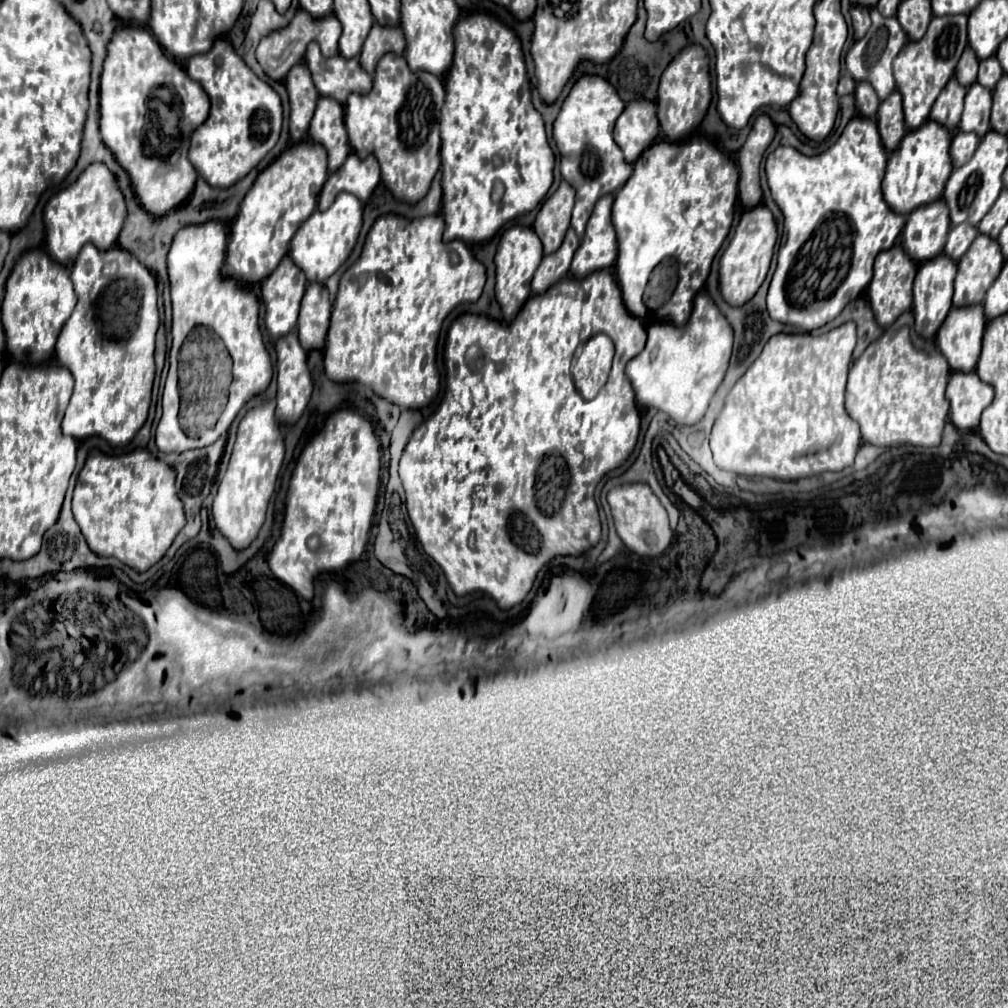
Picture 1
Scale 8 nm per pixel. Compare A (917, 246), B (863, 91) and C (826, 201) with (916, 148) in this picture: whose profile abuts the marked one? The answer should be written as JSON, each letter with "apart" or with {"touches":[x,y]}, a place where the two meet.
{"A":{"touches":[923,205]},"B":"apart","C":{"touches":[882,192]}}

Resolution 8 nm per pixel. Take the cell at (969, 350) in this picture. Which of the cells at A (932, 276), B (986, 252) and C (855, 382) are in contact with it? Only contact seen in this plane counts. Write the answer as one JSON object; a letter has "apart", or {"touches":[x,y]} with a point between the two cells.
{"A":{"touches":[942,322]},"B":{"touches":[966,306]},"C":{"touches":[942,354]}}

